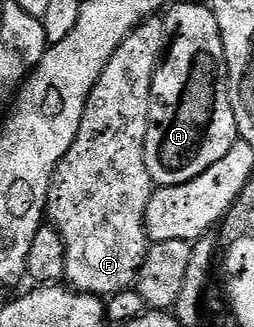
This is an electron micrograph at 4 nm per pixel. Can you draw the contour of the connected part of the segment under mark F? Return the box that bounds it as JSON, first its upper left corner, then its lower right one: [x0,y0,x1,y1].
[47,17,166,297]

